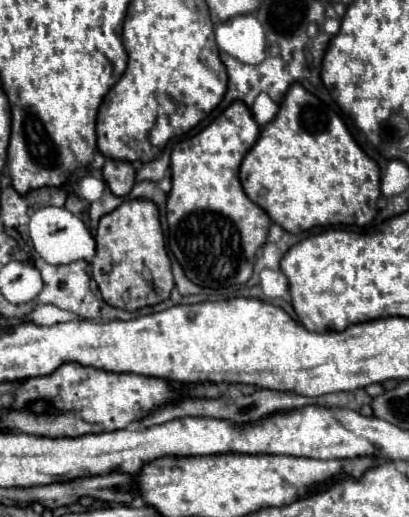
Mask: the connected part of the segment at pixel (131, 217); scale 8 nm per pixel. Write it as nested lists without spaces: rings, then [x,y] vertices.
[[[130,200],[114,212],[100,218],[96,232],[96,256],[90,262],[92,278],[98,284],[102,300],[114,308],[140,310],[164,302],[174,288],[170,258],[164,248],[164,234],[158,220],[158,208],[150,200]]]

